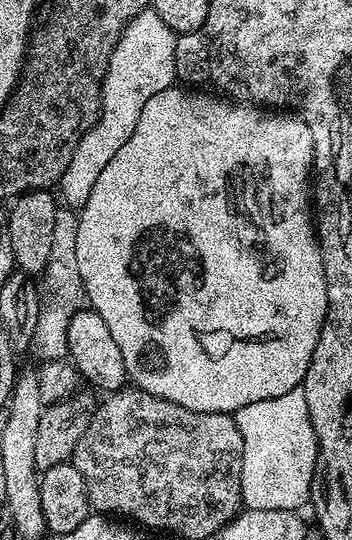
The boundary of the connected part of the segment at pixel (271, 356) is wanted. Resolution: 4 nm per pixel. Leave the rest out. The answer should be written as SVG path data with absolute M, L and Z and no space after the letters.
M174 84L147 100L143 112L139 112L135 132L111 156L107 168L99 172L87 204L78 213L75 250L88 305L107 323L111 337L119 344L128 381L138 390L171 400L191 412L233 414L247 404L255 404L255 400L271 400L298 389L307 376L315 344L319 344L319 332L327 316L327 284L311 209L313 141L311 128L296 113L274 112L257 104L236 106L233 100L212 98L209 92L196 94L193 90L196 89Z

